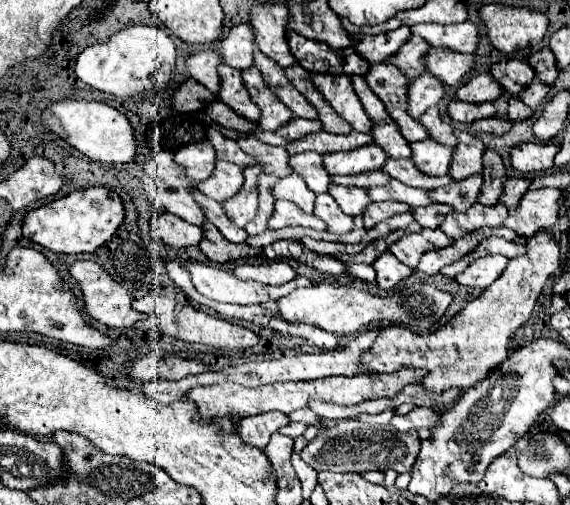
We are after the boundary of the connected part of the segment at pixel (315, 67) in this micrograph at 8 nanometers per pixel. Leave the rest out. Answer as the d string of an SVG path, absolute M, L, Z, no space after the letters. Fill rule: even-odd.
M287 31L287 39L289 39L289 47L295 59L299 61L299 65L303 65L311 73L365 77L371 69L371 65L363 61L363 57L359 57L359 53L355 53L353 47L333 51L329 45L301 37L295 31Z

